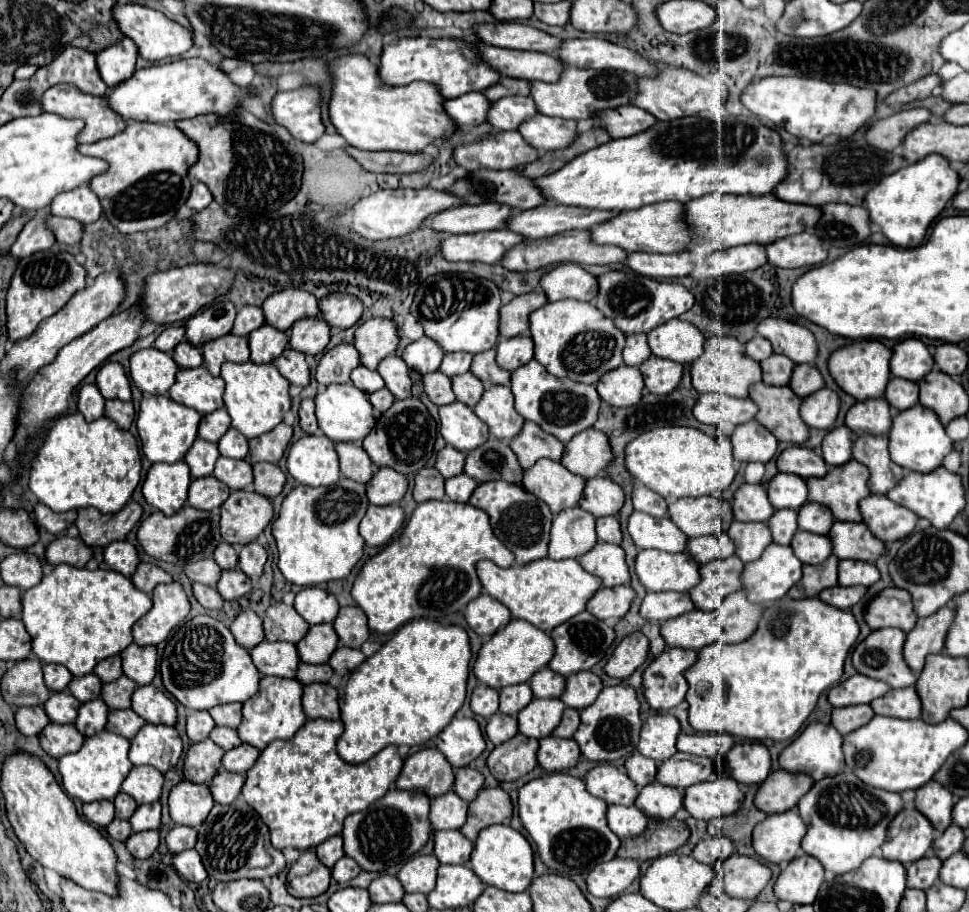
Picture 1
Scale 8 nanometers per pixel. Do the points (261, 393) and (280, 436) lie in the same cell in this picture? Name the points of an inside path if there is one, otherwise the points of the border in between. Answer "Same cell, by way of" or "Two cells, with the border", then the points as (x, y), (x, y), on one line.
Two cells, with the border (248, 440), (259, 438), (261, 435), (267, 434), (269, 431), (272, 431), (275, 427), (278, 427), (283, 422)

